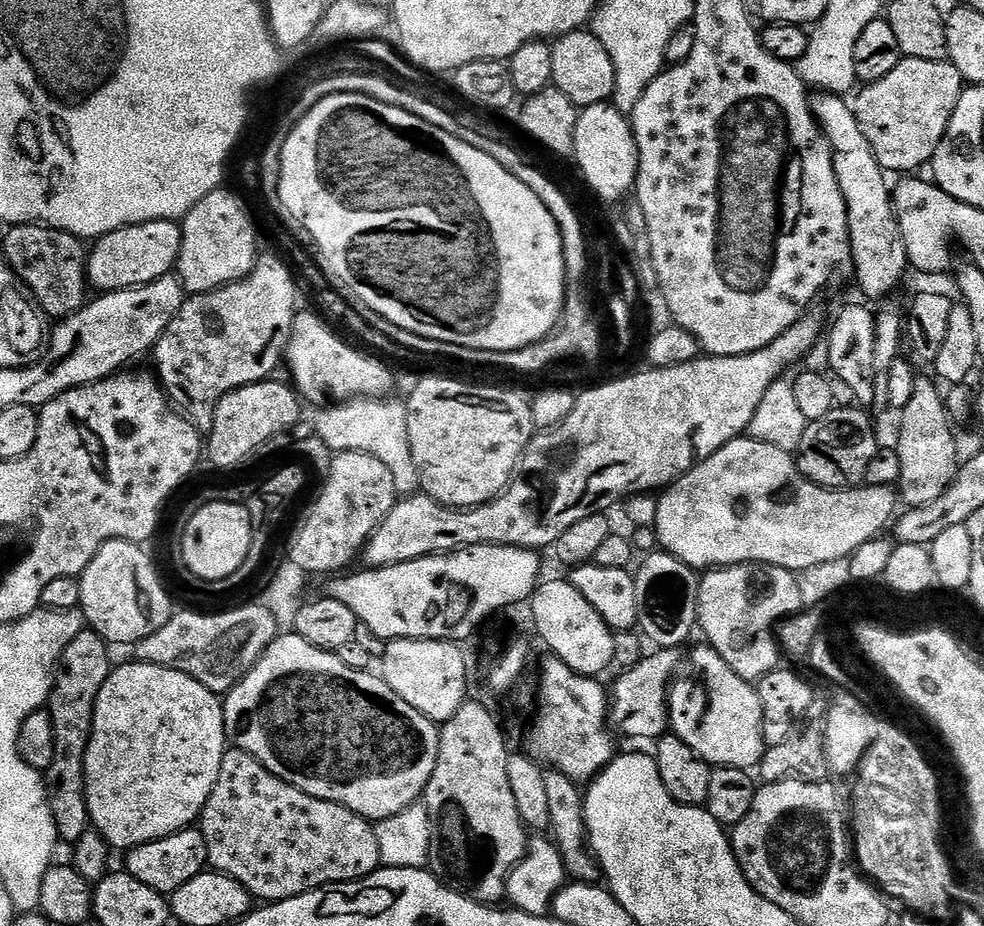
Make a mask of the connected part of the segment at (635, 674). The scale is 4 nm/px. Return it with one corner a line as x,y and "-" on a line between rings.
656,648
655,650
649,651
645,655
643,660
638,662
638,666
633,668
625,668
619,673
620,677
616,680
616,685
611,685
610,688
610,707
608,710
608,722
613,733
619,734
621,732
624,736
633,736
636,740
649,740
649,742
655,742
660,739
661,736
665,735
669,731
670,725
668,723
668,689
672,687
673,680
677,679
679,670
682,668
682,660
680,664
680,654
682,654
680,648

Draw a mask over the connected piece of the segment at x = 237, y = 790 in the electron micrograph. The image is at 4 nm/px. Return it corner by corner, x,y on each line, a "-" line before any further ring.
235,746
225,751
222,770
218,770
218,782
214,782
214,790
200,812
198,827
206,838
211,871
234,878
260,902
289,900
327,884
361,880
381,867
373,821
354,814
354,810
335,804
333,800
314,798
290,786
282,778
270,774
270,770
246,754
246,750

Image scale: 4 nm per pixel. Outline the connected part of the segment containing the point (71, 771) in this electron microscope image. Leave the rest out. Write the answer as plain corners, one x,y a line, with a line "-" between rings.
85,630
66,646
60,655
56,670
56,683
52,686
52,695
46,705
50,718
54,722
54,762
50,762
47,772
43,773
48,805
54,814
56,829
60,840
78,841
90,830
88,803
86,802
86,782
84,781
84,763
86,750
94,722
94,706
106,678
111,674
114,661
108,641
97,632

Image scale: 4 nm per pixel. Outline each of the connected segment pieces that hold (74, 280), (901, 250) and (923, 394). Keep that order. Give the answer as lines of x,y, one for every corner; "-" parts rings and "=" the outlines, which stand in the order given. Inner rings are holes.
14,224
4,236
3,256
32,291
32,299
42,309
45,317
72,316
90,299
88,283
88,253
80,237
48,228
45,224
-
89,292
89,293
88,293
=
817,91
810,100
812,115
832,148
834,172
846,202
848,237
852,251
851,271
856,271
856,284
869,296
867,299
880,300
883,296
890,295
903,282
904,271
909,271
906,242
896,221
890,184
888,188
889,177
878,158
874,158
870,142
866,142
866,134
862,134
858,126
853,105
844,100
847,99
843,95
=
929,378
917,379
914,395
899,413
900,433
894,447
898,462
902,462
902,474
898,485
898,496
905,500
908,508
926,506
934,498
942,498
954,482
958,459
956,460
956,436
952,419
948,417
948,406
943,391
939,392
937,381

